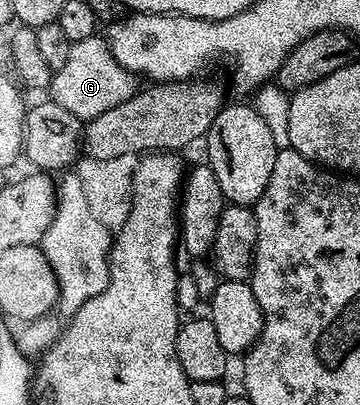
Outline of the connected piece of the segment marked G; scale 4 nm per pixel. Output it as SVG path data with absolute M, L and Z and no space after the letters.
M99 34L86 37L86 41L73 43L70 57L62 69L52 72L50 88L51 102L62 105L69 113L74 113L82 121L87 121L106 113L106 109L114 109L114 105L122 105L138 90L137 76L127 71L114 57L108 47L107 38Z

